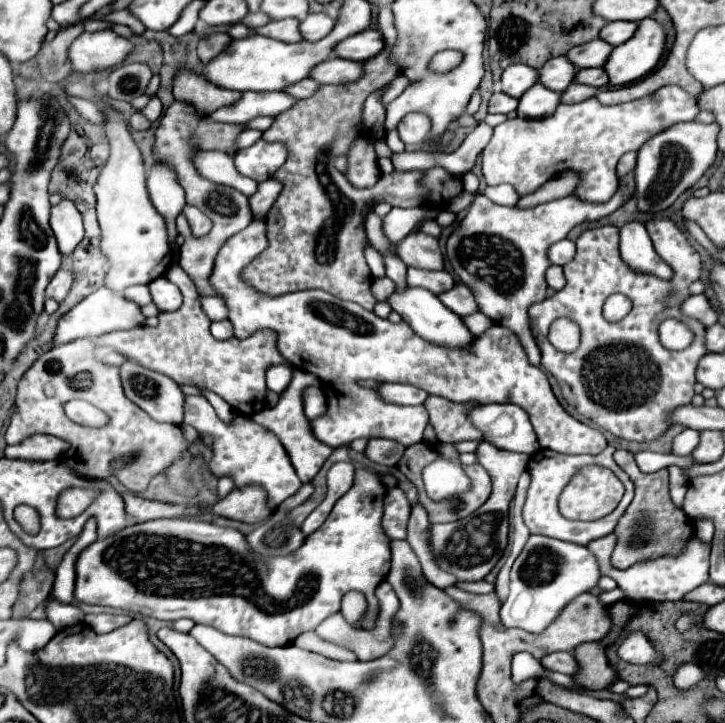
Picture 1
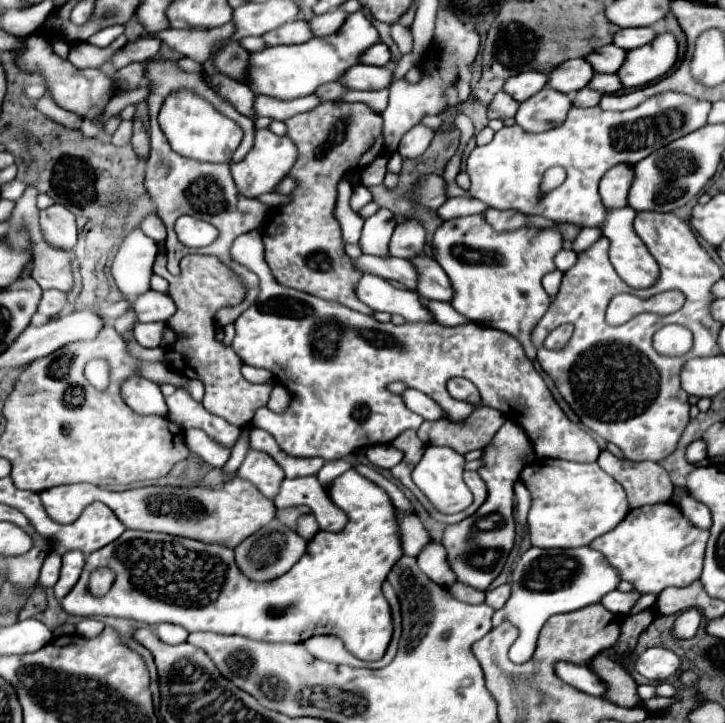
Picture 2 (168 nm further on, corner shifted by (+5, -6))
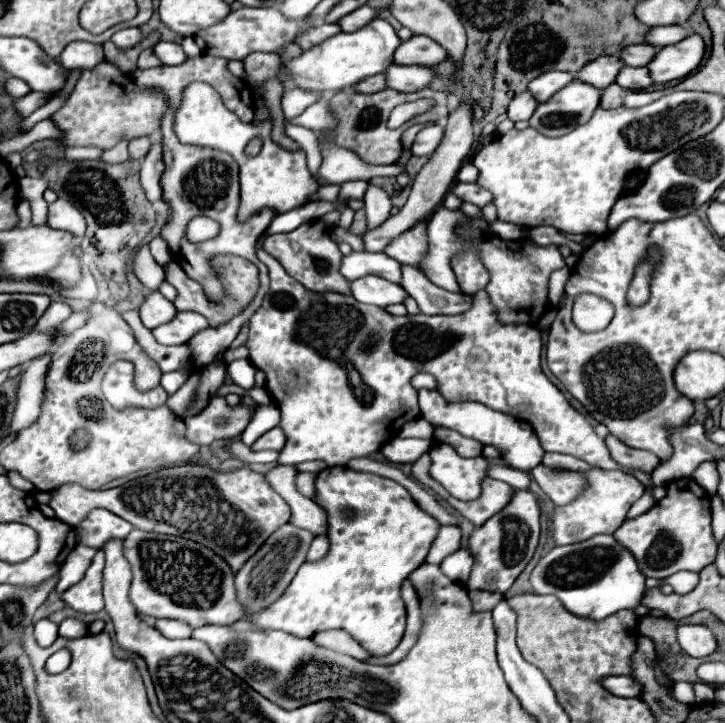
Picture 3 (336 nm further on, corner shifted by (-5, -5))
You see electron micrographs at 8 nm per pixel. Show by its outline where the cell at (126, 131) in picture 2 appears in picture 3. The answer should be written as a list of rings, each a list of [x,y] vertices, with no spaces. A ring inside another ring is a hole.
[[[136,138],[136,140],[132,140],[132,142],[128,144],[130,158],[134,158],[134,160],[142,160],[142,158],[148,154],[150,146],[152,146],[152,140],[150,140],[150,138]]]

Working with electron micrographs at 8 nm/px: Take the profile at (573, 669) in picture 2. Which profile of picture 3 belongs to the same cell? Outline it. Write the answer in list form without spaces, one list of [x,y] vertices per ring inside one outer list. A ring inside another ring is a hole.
[[[610,676],[604,678],[606,690],[610,690],[614,696],[624,696],[624,698],[640,698],[642,684],[636,682],[632,676]]]

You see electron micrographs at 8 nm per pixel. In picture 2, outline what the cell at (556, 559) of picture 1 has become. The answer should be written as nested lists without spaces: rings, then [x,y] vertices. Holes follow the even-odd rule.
[[[530,547],[516,563],[510,575],[510,599],[502,609],[495,611],[492,617],[492,626],[496,627],[504,621],[512,623],[520,635],[510,647],[510,659],[514,663],[526,663],[532,659],[536,651],[536,641],[542,629],[542,615],[544,623],[558,613],[570,613],[582,609],[590,603],[600,601],[602,595],[616,589],[618,573],[606,563],[604,555],[590,549],[540,549]]]

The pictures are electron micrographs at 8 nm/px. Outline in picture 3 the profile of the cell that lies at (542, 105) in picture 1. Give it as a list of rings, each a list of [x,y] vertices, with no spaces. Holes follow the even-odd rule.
[[[574,80],[536,108],[530,126],[544,136],[564,136],[592,118],[600,104],[600,96],[600,88]]]

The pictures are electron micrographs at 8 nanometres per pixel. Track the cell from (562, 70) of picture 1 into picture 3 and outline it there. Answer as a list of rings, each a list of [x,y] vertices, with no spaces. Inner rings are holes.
[[[600,56],[596,62],[584,66],[584,70],[580,70],[576,76],[596,88],[606,88],[616,82],[616,76],[622,66],[624,62],[618,56]]]

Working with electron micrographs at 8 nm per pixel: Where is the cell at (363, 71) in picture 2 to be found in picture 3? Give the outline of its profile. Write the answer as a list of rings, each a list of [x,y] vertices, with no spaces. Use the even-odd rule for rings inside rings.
[[[392,64],[386,70],[388,76],[388,88],[400,90],[400,92],[416,92],[422,88],[428,88],[432,80],[436,80],[436,74],[432,68],[424,66],[398,66]]]

